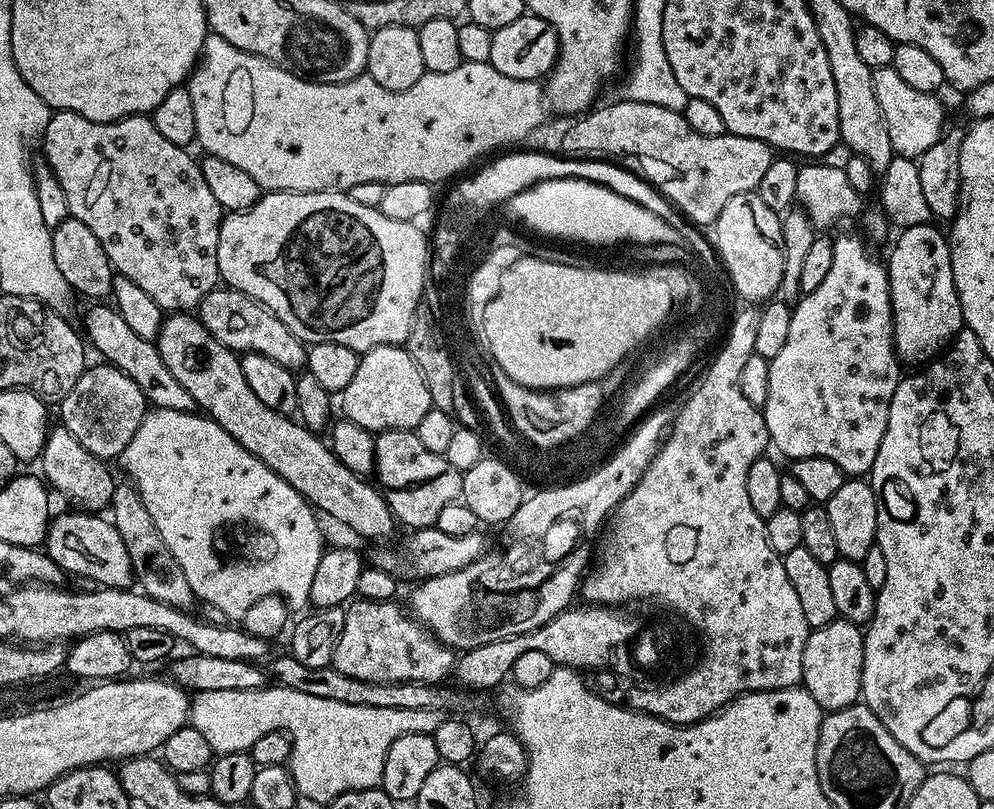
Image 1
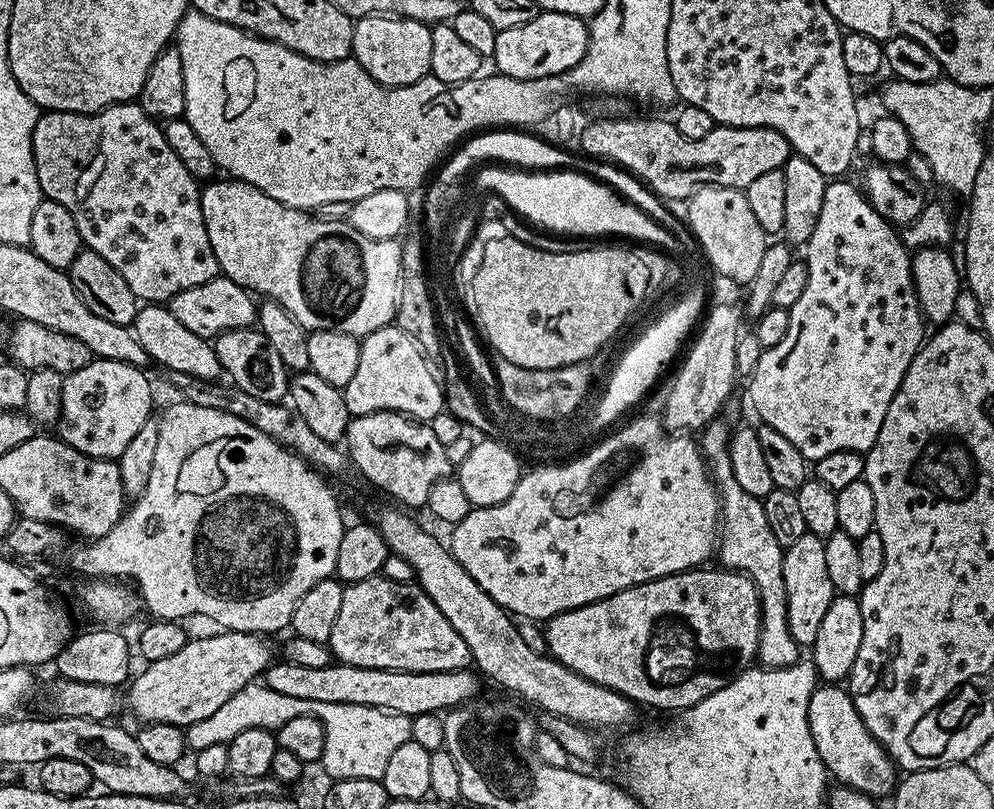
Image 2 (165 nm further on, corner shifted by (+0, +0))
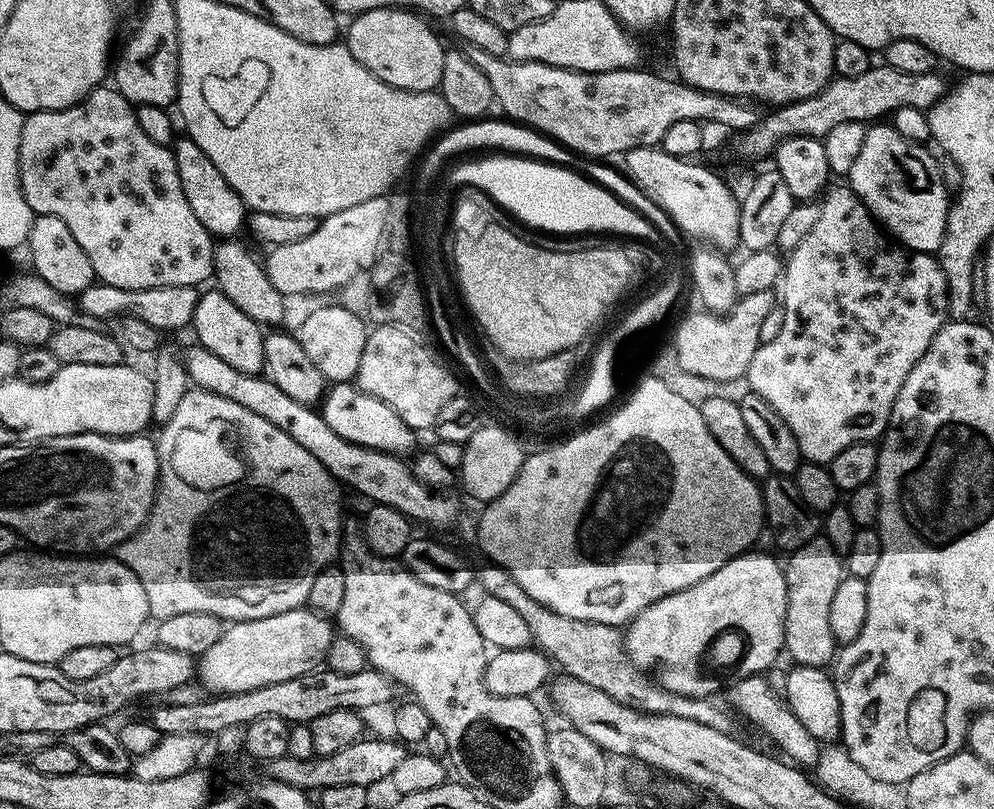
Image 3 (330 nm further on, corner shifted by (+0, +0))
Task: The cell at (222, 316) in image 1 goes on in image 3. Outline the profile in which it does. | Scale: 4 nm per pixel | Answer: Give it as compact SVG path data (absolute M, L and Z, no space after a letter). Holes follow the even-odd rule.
M94 282L78 297L79 309L90 315L102 318L129 316L146 322L161 332L188 328L196 313L197 302L200 297L199 289L192 285L174 287L154 287L146 290L132 291L122 287Z

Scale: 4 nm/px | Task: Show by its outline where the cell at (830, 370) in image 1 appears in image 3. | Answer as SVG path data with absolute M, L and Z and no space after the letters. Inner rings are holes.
M832 186L823 193L818 222L811 227L810 234L807 234L802 242L798 242L797 248L787 257L782 275L782 286L784 284L782 331L778 334L778 338L774 338L774 342L761 344L760 349L754 354L754 358L750 358L750 366L746 373L746 381L748 380L749 386L752 387L749 389L766 402L770 402L770 406L774 406L774 410L778 410L782 422L786 422L786 426L790 426L790 430L794 430L794 438L798 438L801 457L813 464L825 466L831 464L835 456L842 454L842 450L846 450L846 446L854 446L863 440L875 441L877 438L883 437L892 418L894 402L902 390L902 382L906 382L906 378L910 374L910 370L914 370L918 358L922 358L922 354L926 354L934 334L938 334L938 330L942 330L942 326L949 323L950 320L946 274L942 274L943 267L939 259L927 252L914 252L902 244L893 242L885 235L880 224L873 219L867 206L859 200L851 187L843 187Z

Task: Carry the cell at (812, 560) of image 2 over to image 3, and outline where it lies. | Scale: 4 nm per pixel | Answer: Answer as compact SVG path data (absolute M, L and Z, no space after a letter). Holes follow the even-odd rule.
M817 538L791 553L787 560L783 565L786 578L784 652L793 665L827 669L838 652L834 634L830 634L830 605L838 591L838 582L846 575L841 553L826 538Z

